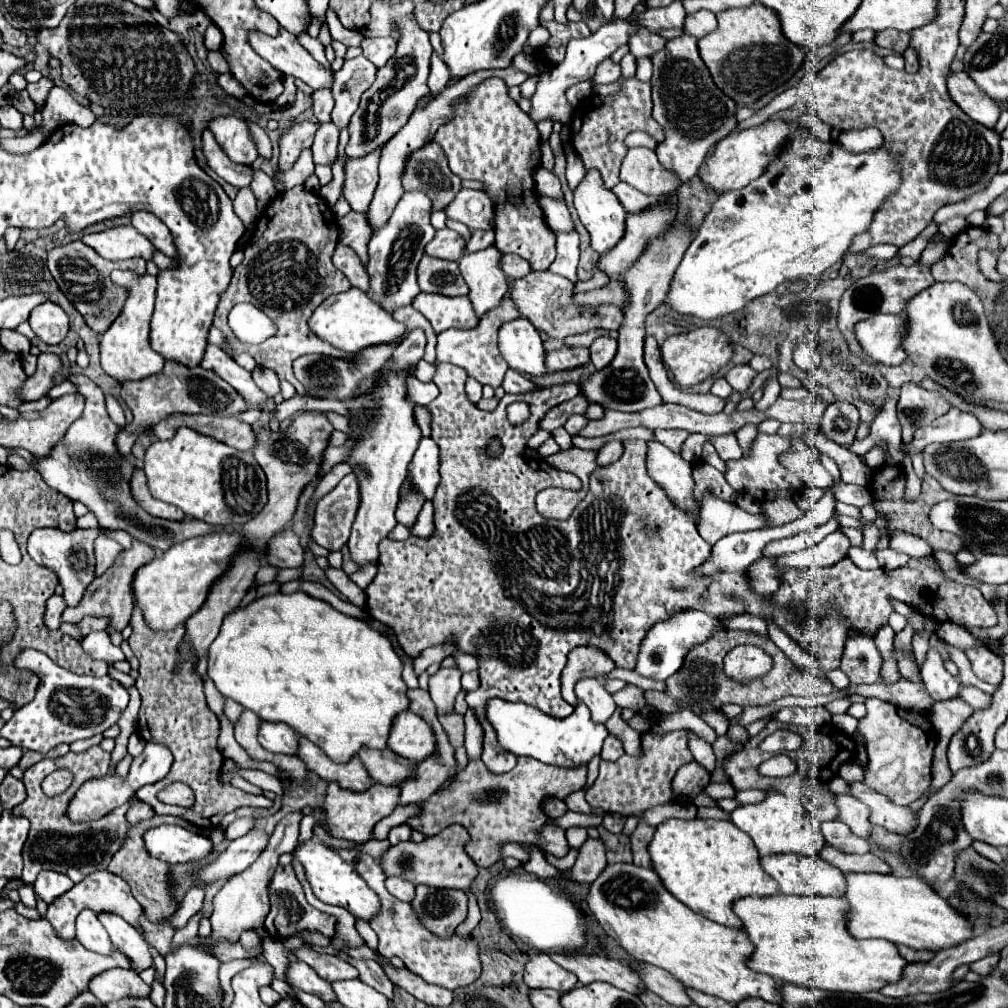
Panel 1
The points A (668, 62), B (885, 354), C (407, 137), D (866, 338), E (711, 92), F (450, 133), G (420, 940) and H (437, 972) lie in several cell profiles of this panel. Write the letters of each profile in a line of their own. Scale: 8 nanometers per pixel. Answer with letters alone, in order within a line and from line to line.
A E
B D
C
F
G H

